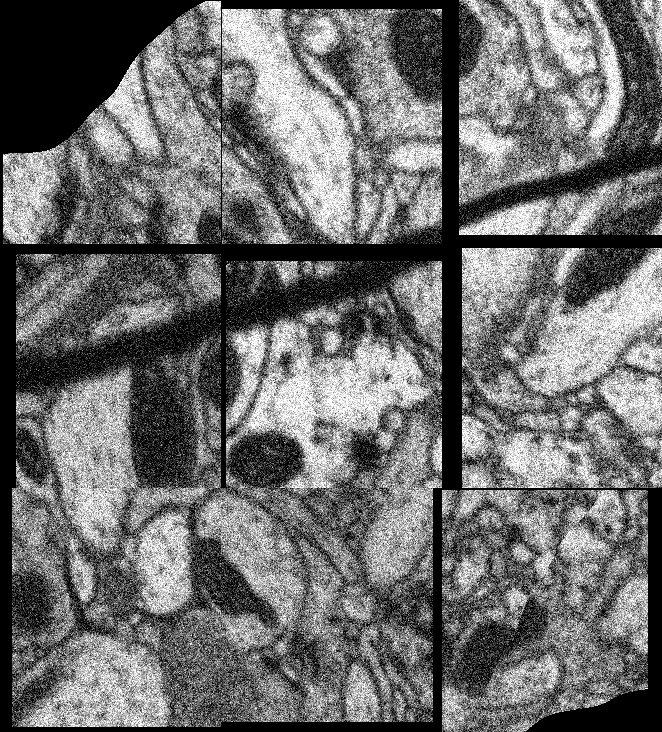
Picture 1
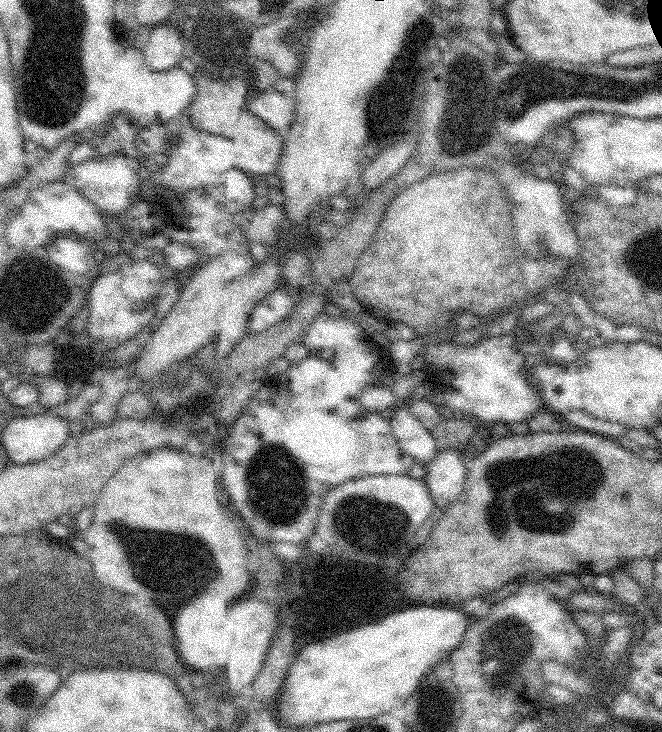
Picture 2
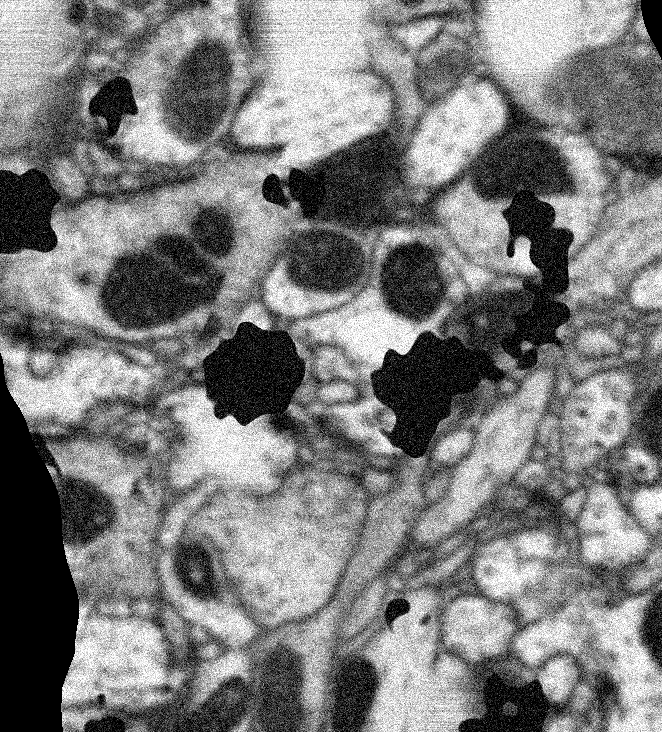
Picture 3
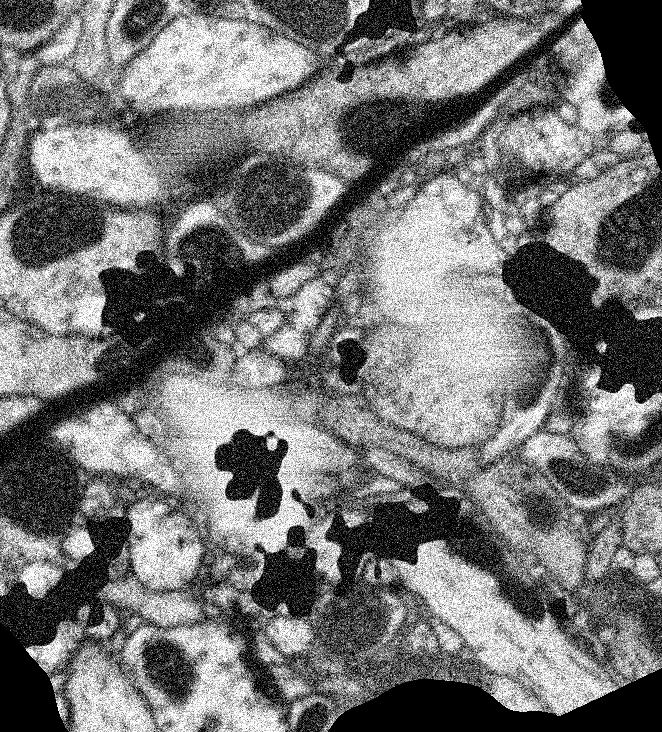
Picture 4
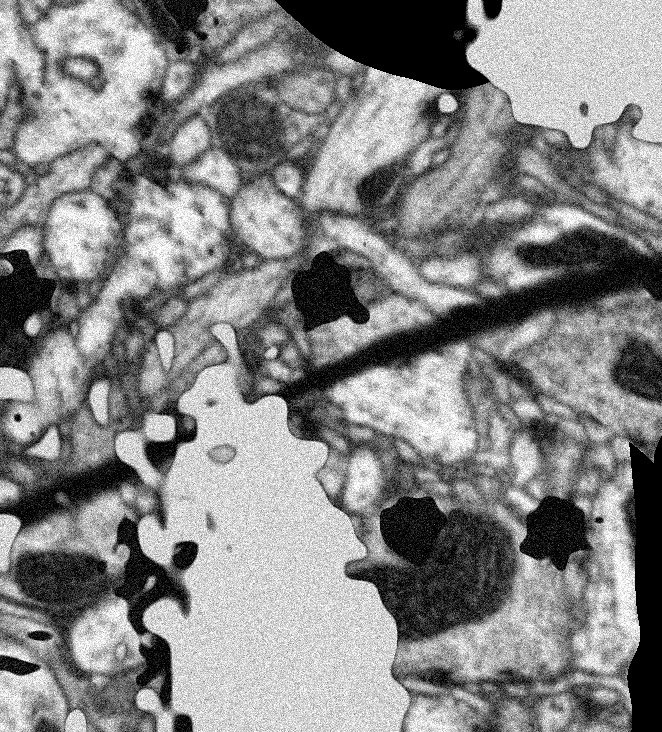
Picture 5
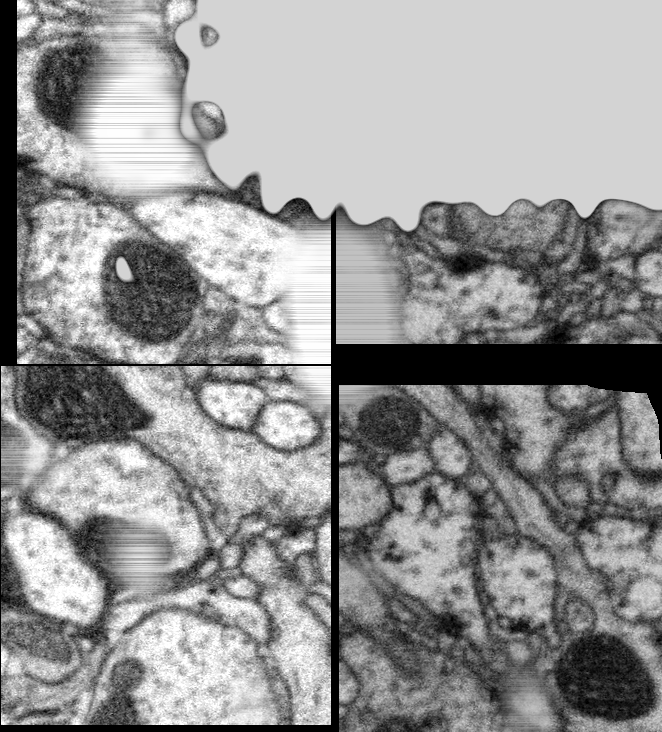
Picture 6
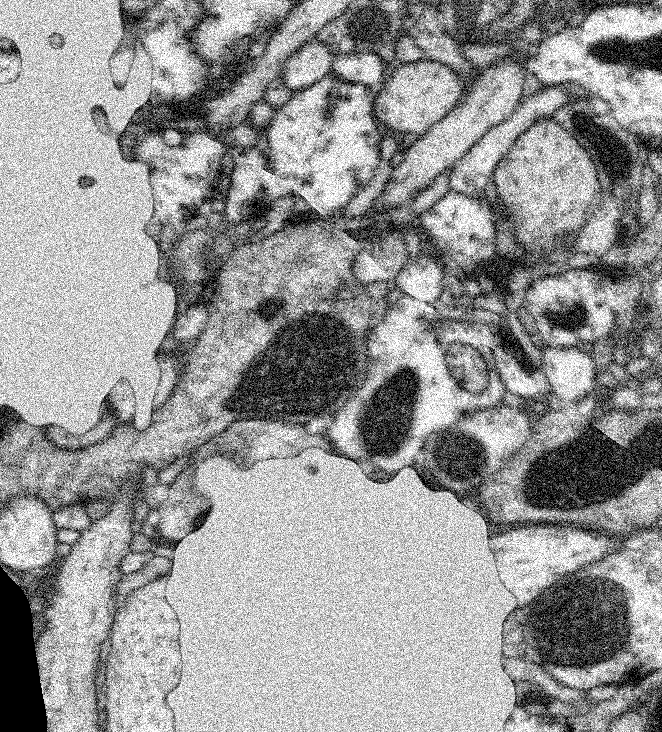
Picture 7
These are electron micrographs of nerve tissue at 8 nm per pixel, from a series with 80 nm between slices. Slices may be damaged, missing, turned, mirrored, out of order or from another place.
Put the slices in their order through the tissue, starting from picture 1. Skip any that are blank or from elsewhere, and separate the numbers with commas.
1, 2, 3, 4, 5, 6, 7

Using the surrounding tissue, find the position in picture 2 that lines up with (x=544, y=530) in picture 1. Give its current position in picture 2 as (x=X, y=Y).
(x=126, y=212)

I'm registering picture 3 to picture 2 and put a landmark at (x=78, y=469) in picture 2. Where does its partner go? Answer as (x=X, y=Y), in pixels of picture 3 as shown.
(x=624, y=250)

